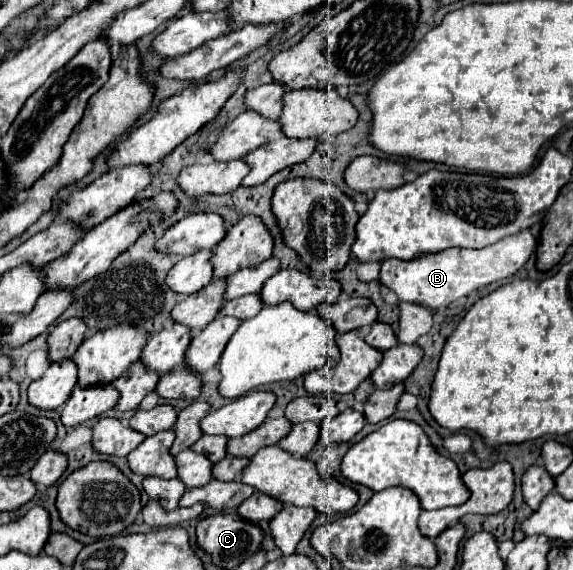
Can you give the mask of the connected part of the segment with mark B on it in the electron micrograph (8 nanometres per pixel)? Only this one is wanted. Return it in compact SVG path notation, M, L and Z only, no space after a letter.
M530 229L516 233L514 237L504 237L502 241L488 245L484 249L446 249L440 253L426 253L410 261L386 259L382 261L380 283L396 291L398 301L418 303L430 309L446 307L452 301L470 295L472 291L514 275L532 255L538 241Z

